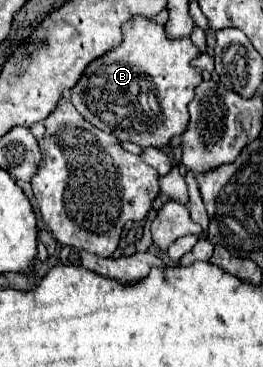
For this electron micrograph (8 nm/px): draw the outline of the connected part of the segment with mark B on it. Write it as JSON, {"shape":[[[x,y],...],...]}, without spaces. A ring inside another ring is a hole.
{"shape":[[[133,17],[123,25],[123,41],[117,49],[105,53],[95,63],[91,63],[79,83],[71,89],[71,103],[75,109],[91,121],[97,129],[113,133],[119,141],[129,141],[139,147],[157,147],[163,149],[171,137],[181,135],[189,123],[187,105],[193,97],[193,89],[203,81],[201,71],[191,67],[191,59],[199,55],[199,49],[191,39],[169,41],[163,25],[157,25],[153,19]]]}

